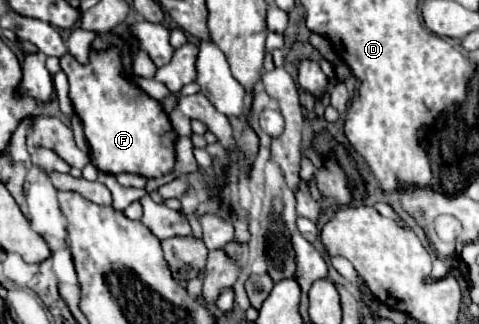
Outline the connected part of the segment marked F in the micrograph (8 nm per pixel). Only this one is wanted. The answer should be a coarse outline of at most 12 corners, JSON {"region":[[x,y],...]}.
{"region":[[118,49],[60,59],[104,173],[162,177],[176,131]]}

